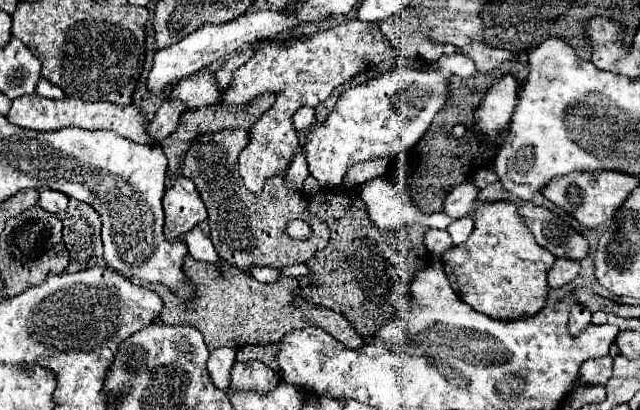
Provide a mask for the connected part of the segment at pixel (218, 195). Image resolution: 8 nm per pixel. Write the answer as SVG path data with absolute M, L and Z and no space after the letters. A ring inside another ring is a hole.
M219 130L197 136L185 152L183 176L197 184L197 192L209 212L209 232L215 250L223 260L227 260L231 266L237 266L239 270L245 270L247 266L281 268L287 264L307 262L317 250L327 246L327 224L305 210L305 194L287 190L285 178L281 176L269 178L261 196L253 196L237 172L237 156L245 144L245 130ZM291 220L307 222L311 226L311 236L305 240L289 238L287 224Z

